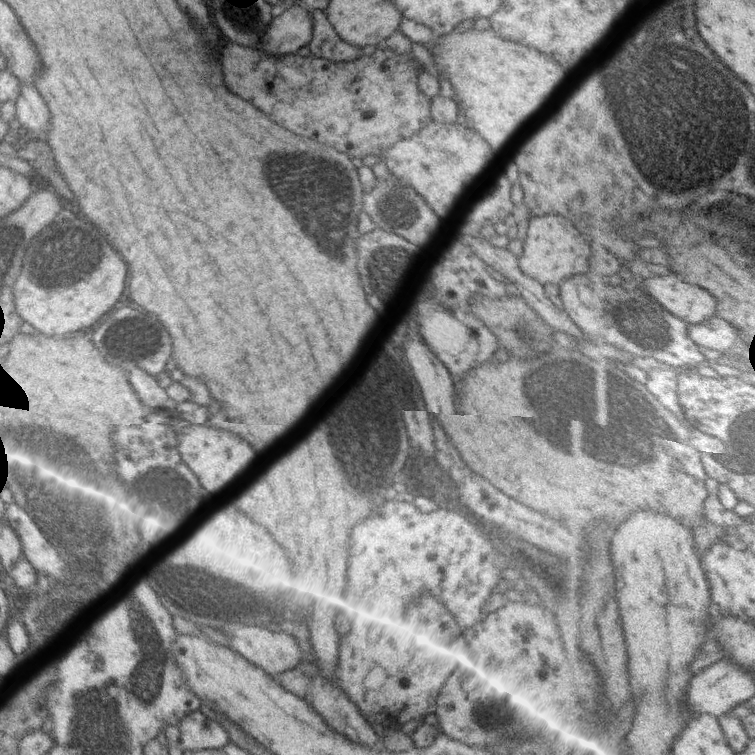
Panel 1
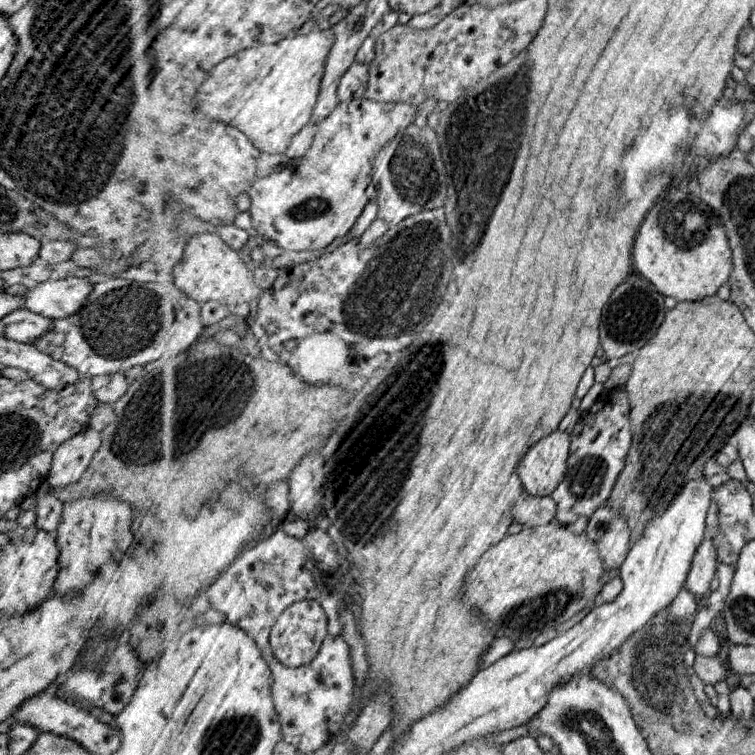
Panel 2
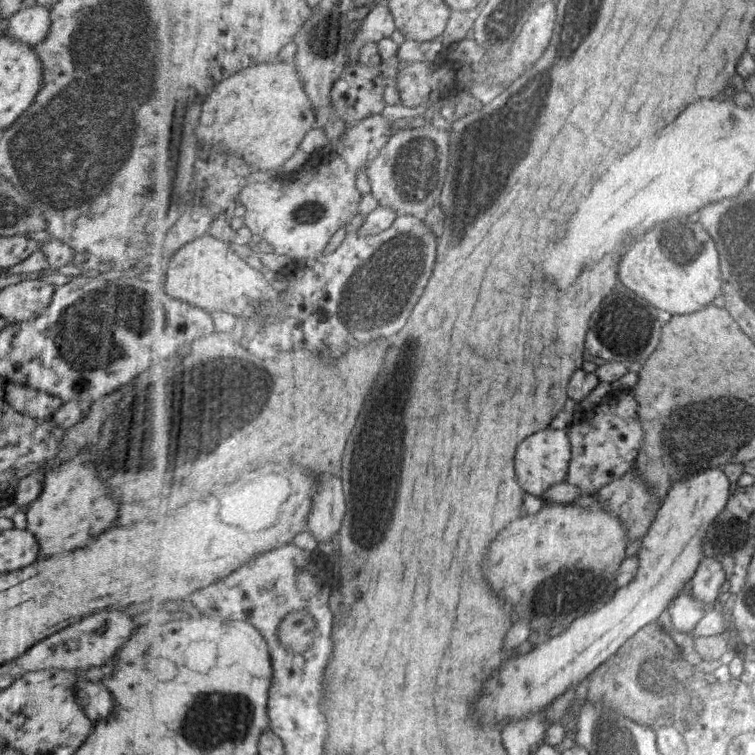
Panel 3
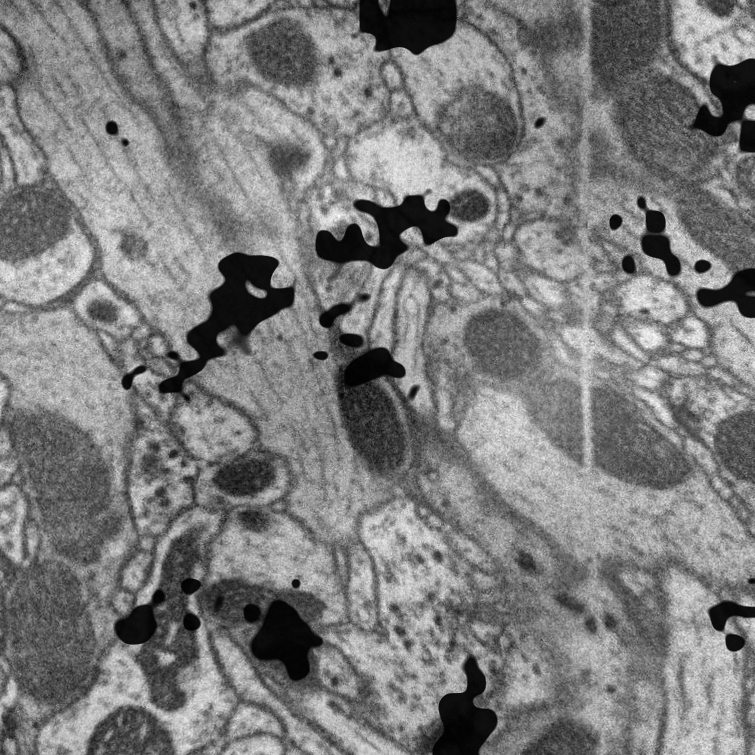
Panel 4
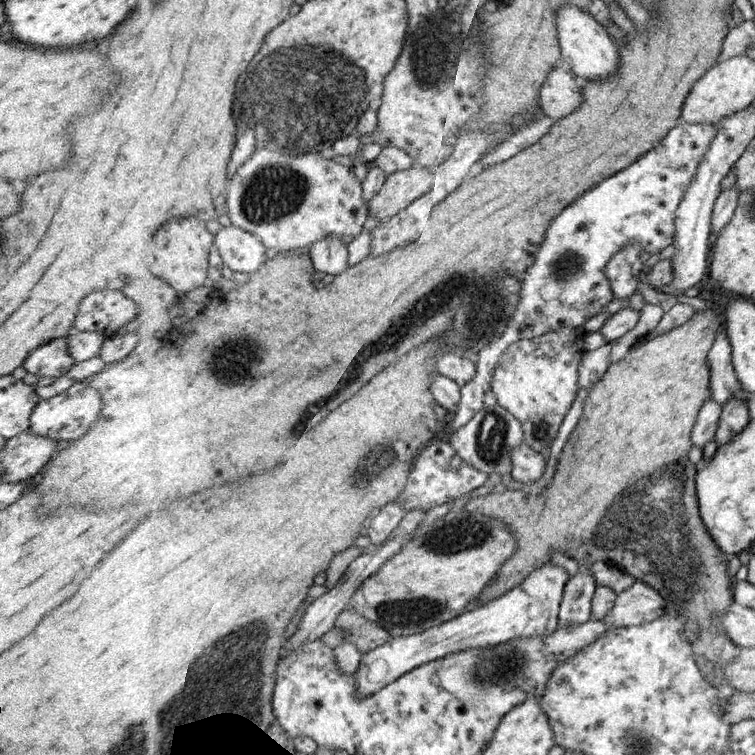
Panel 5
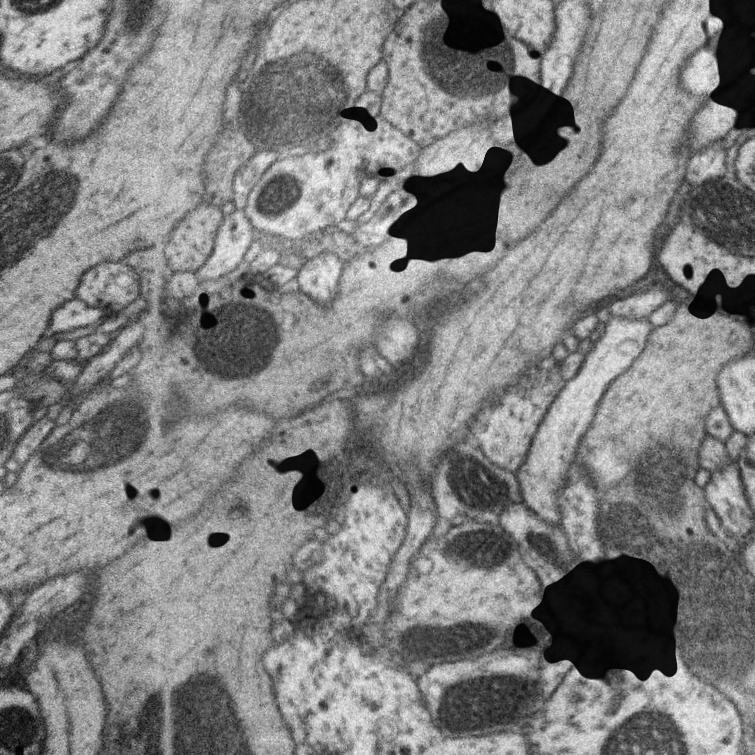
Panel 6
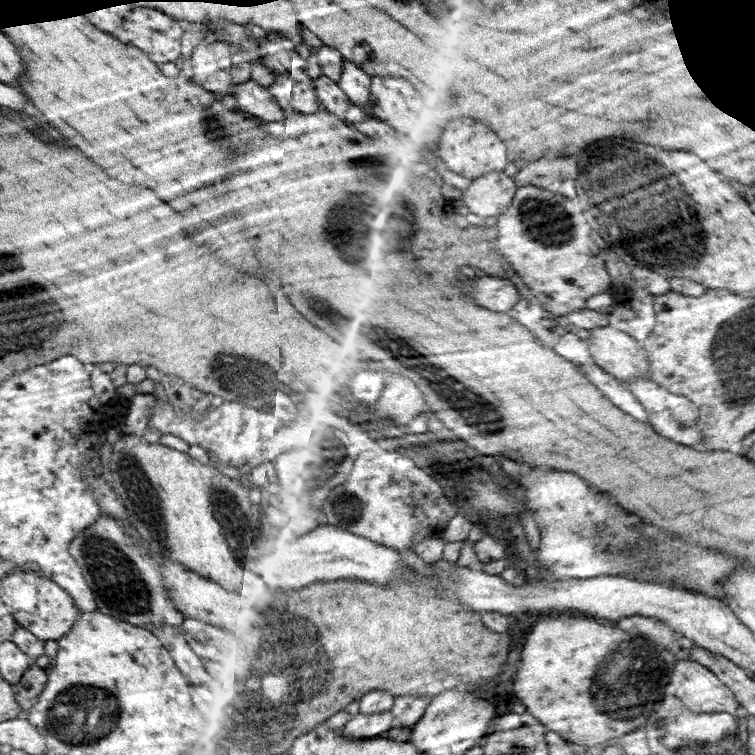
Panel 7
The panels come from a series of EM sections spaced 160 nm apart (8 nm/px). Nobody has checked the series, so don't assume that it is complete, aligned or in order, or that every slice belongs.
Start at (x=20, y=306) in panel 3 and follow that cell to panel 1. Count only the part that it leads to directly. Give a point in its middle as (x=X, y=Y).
(x=692, y=305)

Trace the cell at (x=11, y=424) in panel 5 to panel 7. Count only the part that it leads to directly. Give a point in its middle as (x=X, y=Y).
(x=280, y=56)

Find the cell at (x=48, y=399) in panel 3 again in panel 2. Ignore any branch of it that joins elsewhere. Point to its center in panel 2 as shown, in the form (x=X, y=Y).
(x=54, y=376)

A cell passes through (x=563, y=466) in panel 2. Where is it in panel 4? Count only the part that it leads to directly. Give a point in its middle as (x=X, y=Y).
(x=211, y=432)

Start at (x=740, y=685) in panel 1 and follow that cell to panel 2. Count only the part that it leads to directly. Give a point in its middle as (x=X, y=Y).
(x=47, y=715)

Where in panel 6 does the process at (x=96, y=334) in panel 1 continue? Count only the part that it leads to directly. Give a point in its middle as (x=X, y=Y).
(x=639, y=307)

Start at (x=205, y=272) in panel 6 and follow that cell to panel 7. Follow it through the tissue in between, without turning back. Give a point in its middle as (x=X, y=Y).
(x=489, y=197)

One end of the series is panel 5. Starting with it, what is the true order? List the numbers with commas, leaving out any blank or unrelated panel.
5, 7, 6, 4, 1, 2, 3

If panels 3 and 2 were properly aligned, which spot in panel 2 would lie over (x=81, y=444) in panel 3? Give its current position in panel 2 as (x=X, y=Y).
(x=108, y=421)

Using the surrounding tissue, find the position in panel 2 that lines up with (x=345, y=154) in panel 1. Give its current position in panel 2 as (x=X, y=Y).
(x=445, y=116)

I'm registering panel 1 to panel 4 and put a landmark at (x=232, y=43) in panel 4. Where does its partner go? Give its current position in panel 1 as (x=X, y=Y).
(x=255, y=89)

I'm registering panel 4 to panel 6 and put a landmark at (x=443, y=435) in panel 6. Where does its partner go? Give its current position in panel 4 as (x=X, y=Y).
(x=295, y=431)

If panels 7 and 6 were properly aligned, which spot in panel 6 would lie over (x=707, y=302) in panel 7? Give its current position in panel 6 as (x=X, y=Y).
(x=400, y=79)

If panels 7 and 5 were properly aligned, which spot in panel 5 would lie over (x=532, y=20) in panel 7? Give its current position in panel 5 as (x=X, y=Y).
(x=83, y=146)

